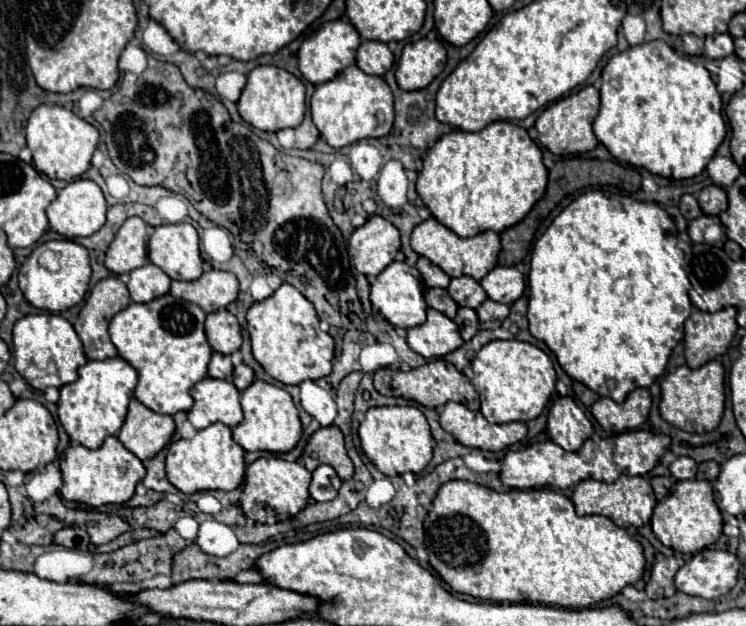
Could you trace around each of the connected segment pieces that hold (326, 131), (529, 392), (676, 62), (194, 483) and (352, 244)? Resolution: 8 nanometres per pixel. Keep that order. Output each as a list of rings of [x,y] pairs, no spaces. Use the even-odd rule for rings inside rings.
[[[347,66],[337,74],[337,78],[319,84],[311,96],[309,106],[313,124],[317,126],[321,138],[333,148],[343,148],[363,138],[385,136],[393,126],[393,94],[389,86],[383,78],[369,76],[357,66]],[[379,114],[385,118],[383,124],[377,120]]]
[[[493,340],[485,344],[473,366],[473,386],[481,396],[481,414],[491,424],[503,422],[527,422],[537,418],[549,402],[555,388],[555,368],[551,358],[537,346],[519,340]]]
[[[651,40],[631,46],[607,60],[601,72],[601,108],[593,122],[593,132],[615,160],[645,168],[665,178],[693,178],[701,174],[723,142],[727,128],[721,116],[721,94],[717,92],[709,70],[690,57],[677,54],[663,40]]]
[[[211,424],[199,430],[191,440],[177,440],[167,452],[167,478],[183,494],[201,490],[235,490],[245,476],[243,448],[231,438],[231,428],[225,424]]]
[[[371,216],[349,239],[349,258],[365,276],[381,274],[399,250],[399,230],[383,216]]]

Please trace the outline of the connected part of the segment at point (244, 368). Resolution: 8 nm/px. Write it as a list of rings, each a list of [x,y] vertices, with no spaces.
[[[239,364],[233,370],[233,384],[237,386],[237,390],[245,390],[249,384],[253,382],[253,370],[247,364]]]

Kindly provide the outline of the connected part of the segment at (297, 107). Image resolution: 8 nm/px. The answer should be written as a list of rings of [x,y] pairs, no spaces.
[[[257,66],[247,74],[245,90],[237,102],[241,118],[267,132],[277,132],[281,128],[295,128],[305,116],[305,86],[299,78],[277,66]]]

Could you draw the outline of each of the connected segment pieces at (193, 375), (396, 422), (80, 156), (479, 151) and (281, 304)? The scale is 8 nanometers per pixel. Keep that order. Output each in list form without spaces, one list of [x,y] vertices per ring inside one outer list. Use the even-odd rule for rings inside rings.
[[[171,294],[145,304],[131,302],[111,318],[111,342],[119,356],[137,370],[139,382],[135,398],[149,410],[173,416],[175,412],[187,412],[193,406],[189,390],[207,376],[207,364],[213,352],[207,344],[203,322],[205,312],[197,304],[173,298]]]
[[[381,406],[381,408],[369,408],[365,412],[365,420],[359,424],[359,440],[361,440],[361,448],[363,448],[365,456],[385,476],[401,476],[405,472],[421,472],[429,464],[429,460],[431,460],[433,436],[431,436],[427,418],[415,406]]]
[[[41,104],[27,120],[27,146],[33,154],[33,166],[49,178],[73,180],[81,176],[89,168],[97,142],[99,130],[63,106]]]
[[[491,122],[481,132],[453,130],[443,134],[433,148],[427,150],[423,158],[423,168],[417,178],[417,194],[423,204],[431,210],[443,226],[453,230],[461,238],[475,236],[485,230],[503,232],[511,228],[533,208],[533,204],[543,196],[547,186],[547,168],[543,166],[543,156],[539,146],[529,138],[527,130],[513,122]]]
[[[283,282],[269,298],[255,302],[247,312],[247,324],[253,356],[271,378],[283,384],[301,384],[303,380],[319,380],[331,372],[333,338],[319,330],[313,304],[291,284]]]

